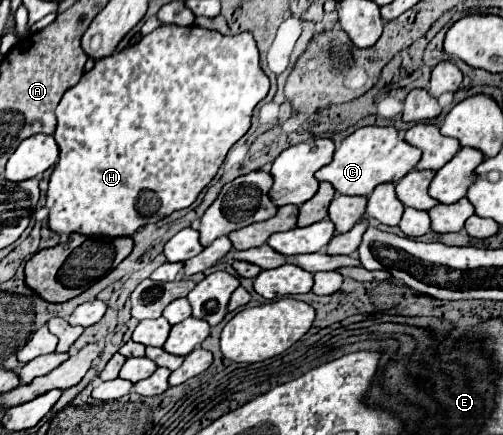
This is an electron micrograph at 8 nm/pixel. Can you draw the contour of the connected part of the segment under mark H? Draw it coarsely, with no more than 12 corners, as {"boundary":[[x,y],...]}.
{"boundary":[[161,24],[57,106],[49,228],[195,202],[269,92],[249,30]]}

